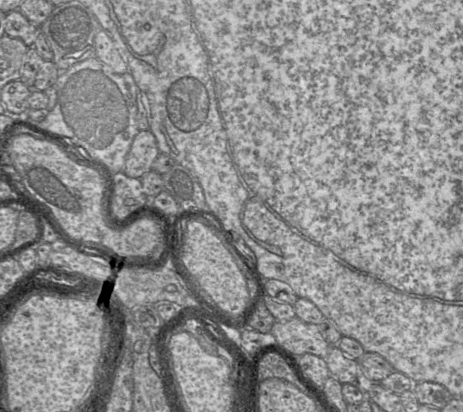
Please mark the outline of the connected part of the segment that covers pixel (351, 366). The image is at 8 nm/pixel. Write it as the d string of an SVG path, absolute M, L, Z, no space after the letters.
M330 346L324 358L329 376L340 384L350 384L357 387L362 393L368 393L373 385L361 369L357 360L346 356L337 346Z

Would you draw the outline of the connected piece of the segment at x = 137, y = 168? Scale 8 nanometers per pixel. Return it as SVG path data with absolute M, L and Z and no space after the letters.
M150 129L139 131L126 157L123 173L131 178L141 178L153 170L159 153L156 138Z

